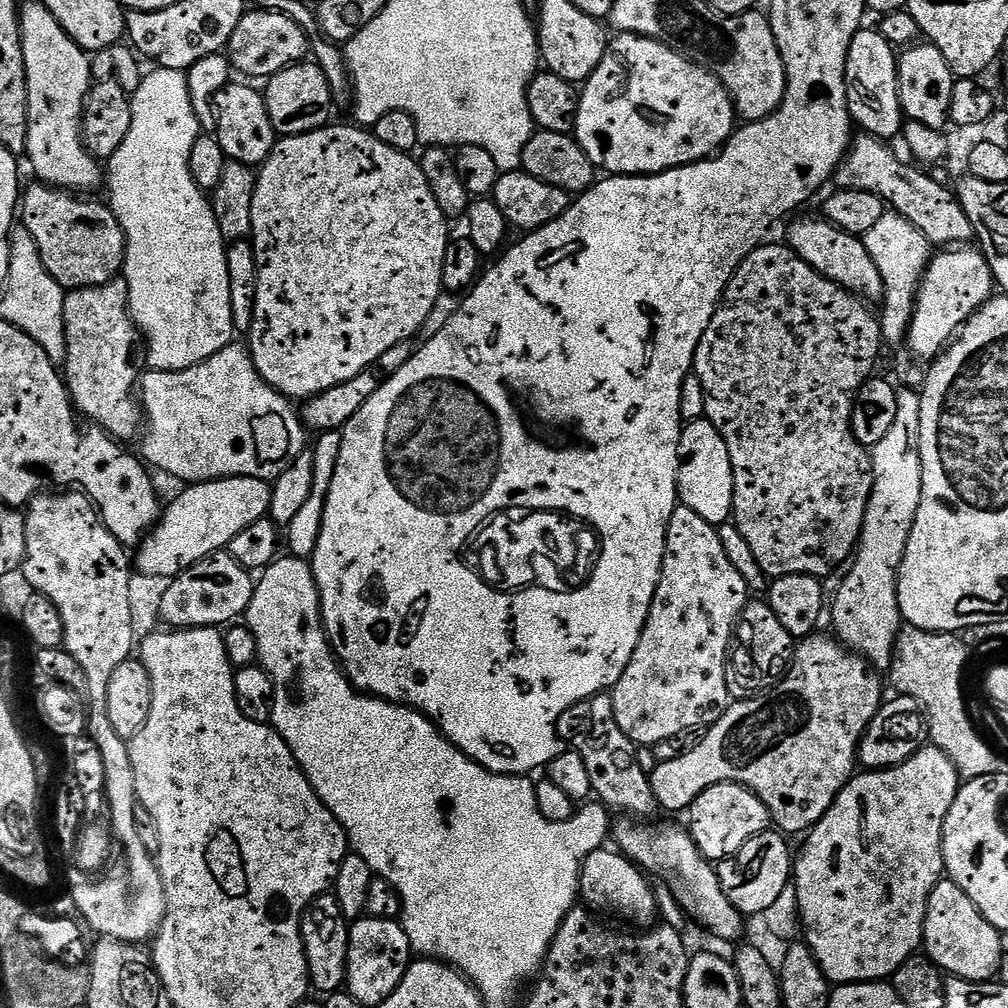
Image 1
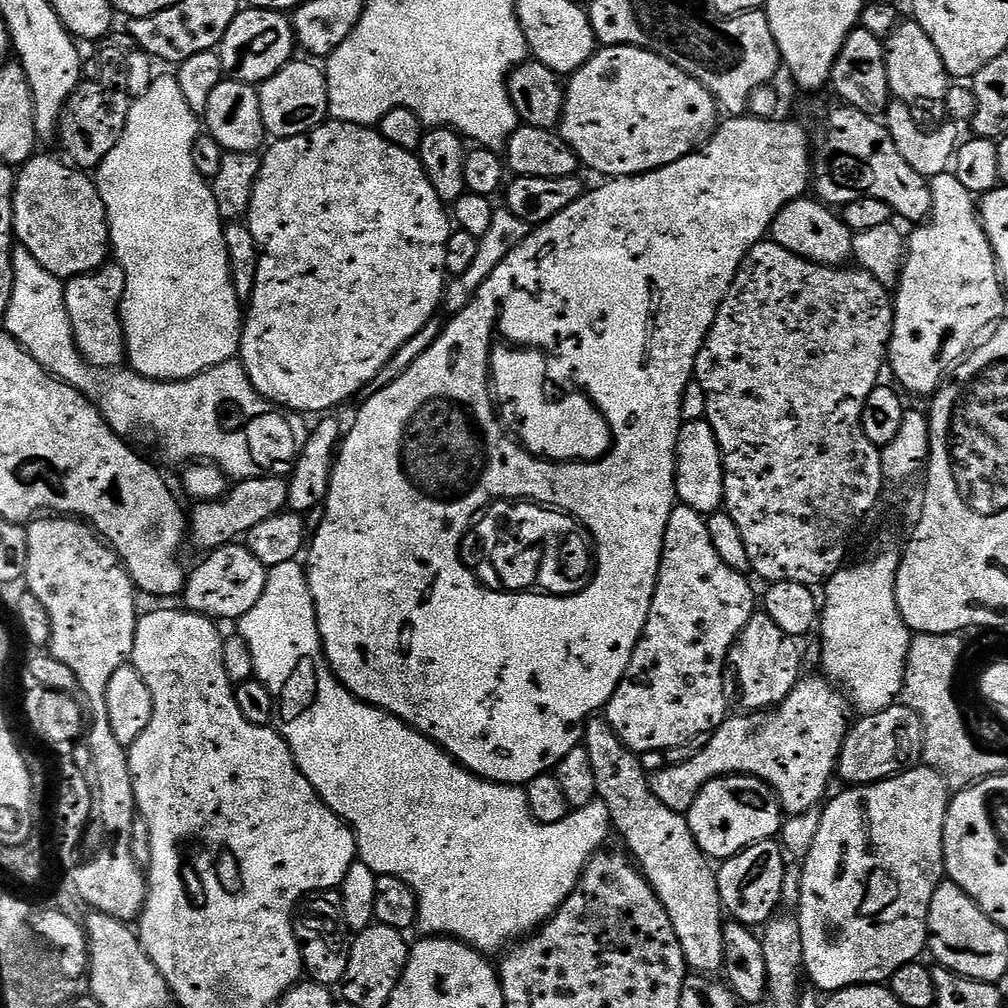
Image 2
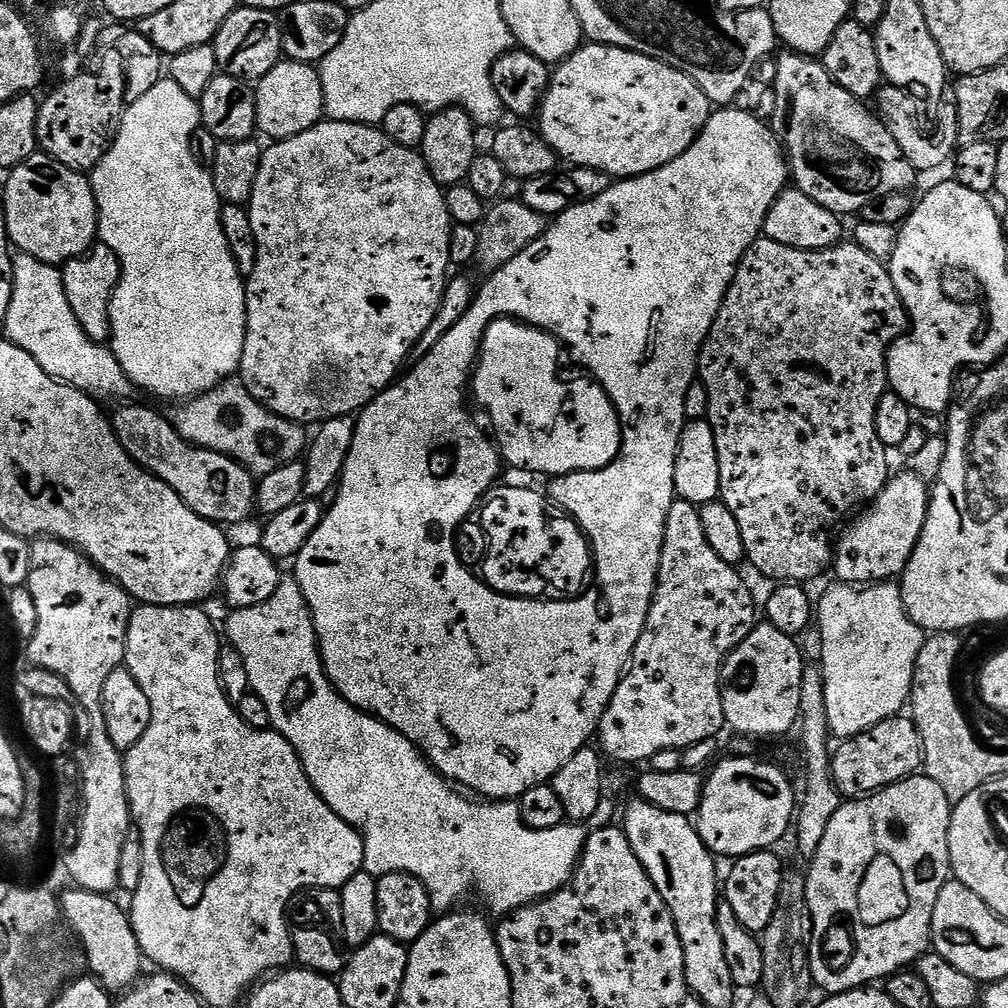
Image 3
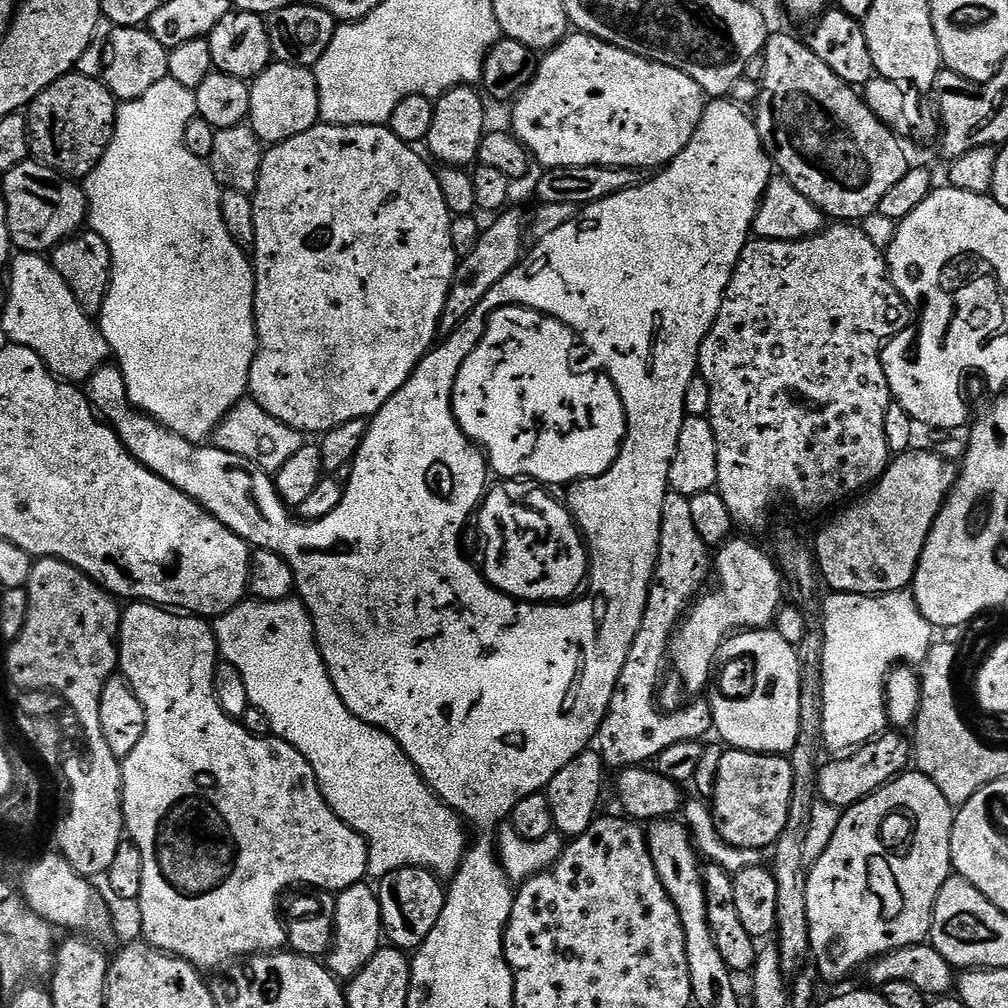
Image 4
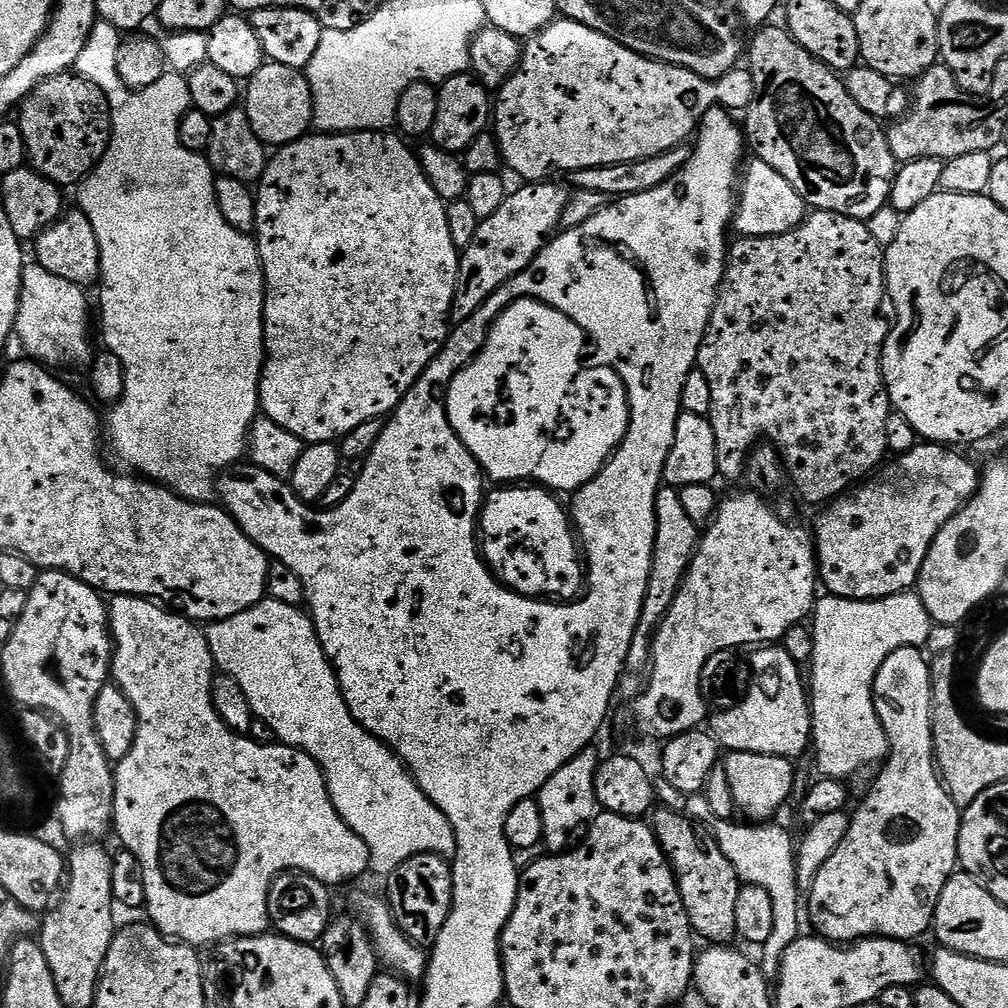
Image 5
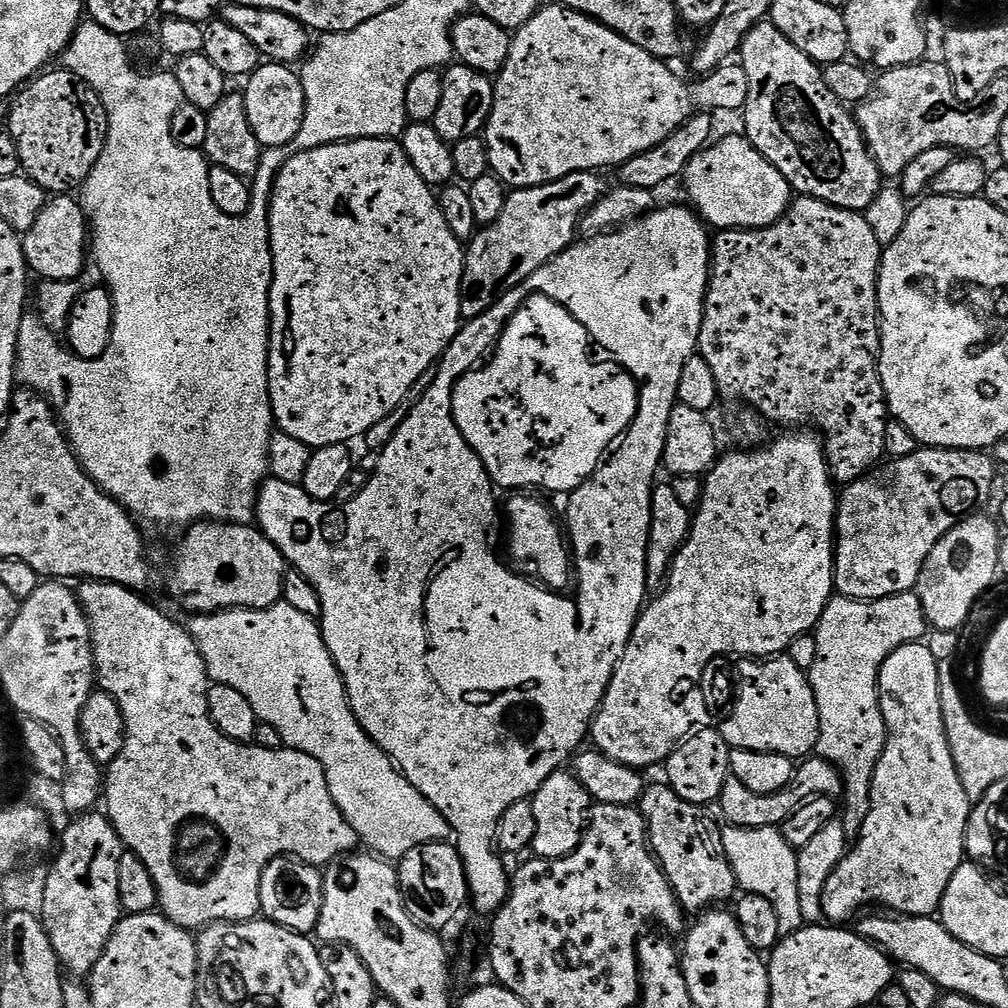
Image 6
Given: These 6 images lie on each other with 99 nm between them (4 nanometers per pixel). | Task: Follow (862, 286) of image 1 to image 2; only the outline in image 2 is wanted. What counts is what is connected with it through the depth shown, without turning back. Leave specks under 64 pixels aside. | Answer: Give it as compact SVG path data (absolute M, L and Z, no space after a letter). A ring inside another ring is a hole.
M801 198L790 202L774 218L770 229L771 243L790 250L790 254L798 254L815 264L829 266L844 266L853 259L853 231L844 223L839 215L836 216L829 205L819 199Z

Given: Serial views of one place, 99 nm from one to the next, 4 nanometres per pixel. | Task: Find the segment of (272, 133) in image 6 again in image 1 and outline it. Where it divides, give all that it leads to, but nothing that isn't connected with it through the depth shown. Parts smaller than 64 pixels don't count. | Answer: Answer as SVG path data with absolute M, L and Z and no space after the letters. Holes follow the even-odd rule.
M314 62L292 64L277 72L267 84L268 89L263 89L262 95L277 137L313 132L325 127L333 119L331 116L332 112L334 113L334 105L330 86L326 82L326 74L322 74L322 70Z

